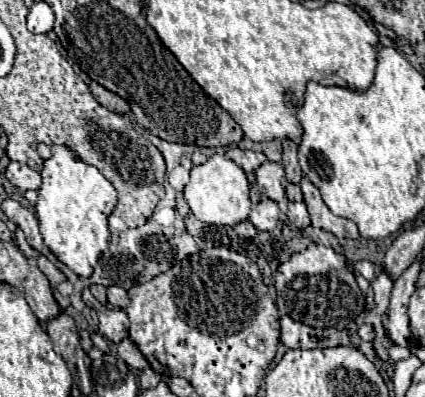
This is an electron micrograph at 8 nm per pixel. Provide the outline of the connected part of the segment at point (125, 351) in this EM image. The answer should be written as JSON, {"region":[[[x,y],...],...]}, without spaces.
{"region":[[[125,338],[125,340],[119,344],[117,352],[119,352],[119,356],[121,356],[121,358],[131,366],[131,368],[139,368],[139,370],[149,368],[147,360],[143,358],[143,354],[139,352],[139,348],[137,348],[129,338]]]}

